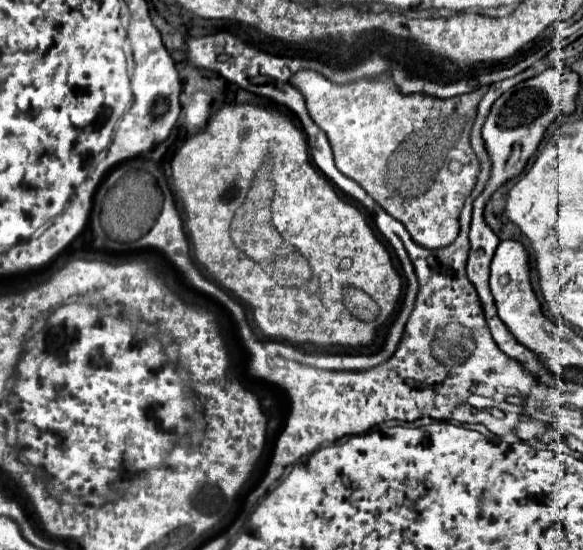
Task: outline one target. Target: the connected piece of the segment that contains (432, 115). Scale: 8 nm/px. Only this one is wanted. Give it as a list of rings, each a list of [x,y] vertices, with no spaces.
[[[299,71],[293,85],[305,95],[309,115],[325,131],[337,169],[357,181],[391,217],[401,221],[413,241],[441,249],[457,237],[457,215],[475,187],[479,161],[469,145],[475,111],[487,87],[457,99],[397,95],[389,75],[335,85],[315,71]]]

